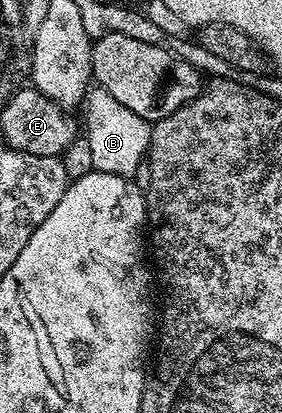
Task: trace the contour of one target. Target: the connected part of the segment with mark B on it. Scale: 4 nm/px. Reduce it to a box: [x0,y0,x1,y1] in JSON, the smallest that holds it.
[83,85,153,177]

